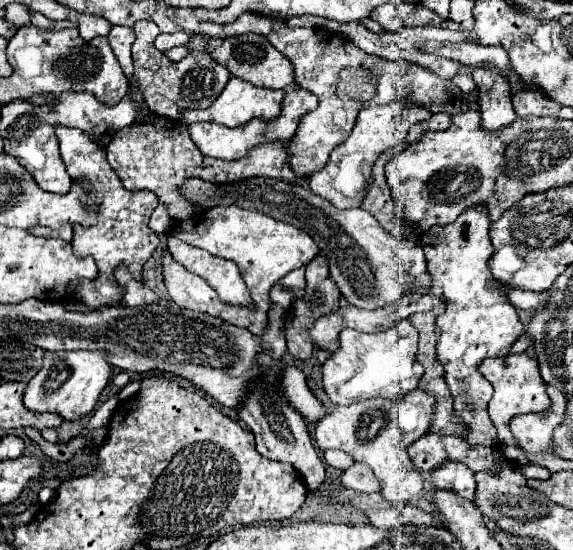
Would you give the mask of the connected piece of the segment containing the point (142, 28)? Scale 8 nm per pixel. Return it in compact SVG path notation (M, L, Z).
M138 21L134 27L136 41L132 45L132 61L134 61L134 83L144 95L144 101L148 109L156 115L164 115L168 119L176 119L180 109L204 109L210 107L216 97L222 93L226 87L230 73L222 65L218 65L200 43L190 43L192 53L178 61L172 63L164 57L162 51L154 47L154 39L158 37L158 25L154 21Z

